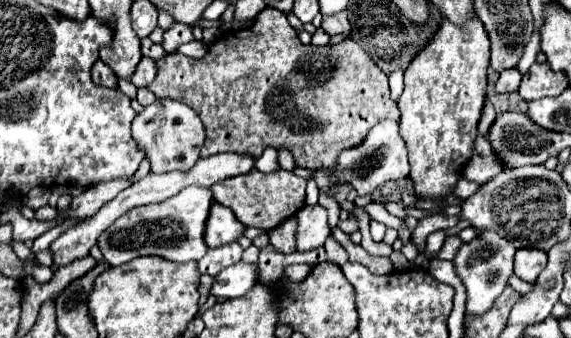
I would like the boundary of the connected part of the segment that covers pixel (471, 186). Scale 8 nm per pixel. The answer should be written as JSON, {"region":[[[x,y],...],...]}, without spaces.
{"region":[[[460,178],[460,180],[458,180],[458,184],[454,186],[452,194],[454,194],[456,198],[460,198],[460,200],[466,200],[468,196],[472,196],[472,194],[474,194],[474,190],[476,190],[478,186],[480,186],[480,184],[476,184],[476,182],[470,182],[470,180]]]}

